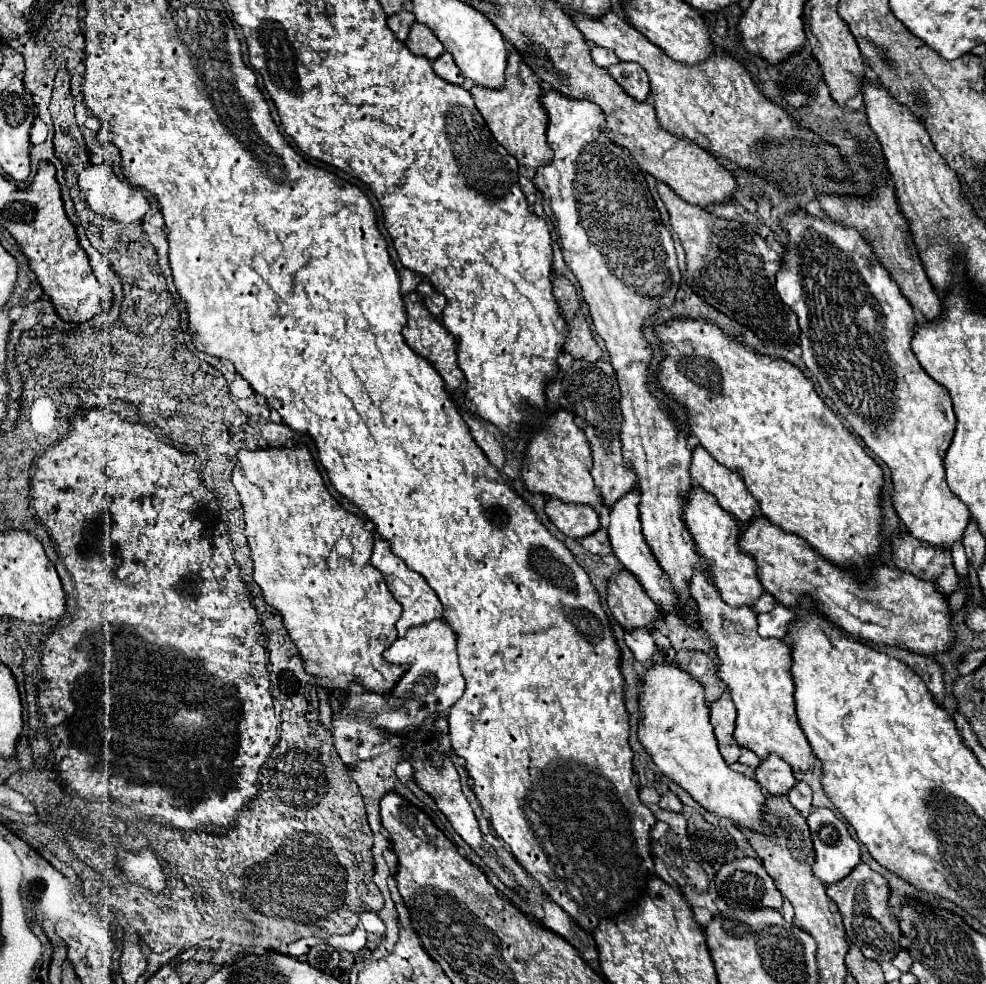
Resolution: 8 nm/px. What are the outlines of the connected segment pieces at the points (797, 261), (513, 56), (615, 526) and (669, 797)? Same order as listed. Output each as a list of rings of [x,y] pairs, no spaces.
[[[796,209],[792,211],[790,215],[782,217],[780,219],[780,227],[788,233],[788,243],[786,243],[786,253],[782,255],[782,267],[780,271],[776,273],[776,289],[778,289],[778,295],[782,297],[782,301],[798,315],[798,325],[800,325],[800,337],[798,337],[798,345],[802,349],[802,361],[806,363],[806,367],[816,375],[824,395],[836,405],[838,413],[852,425],[854,433],[862,437],[862,441],[866,443],[868,449],[874,451],[876,457],[880,457],[888,469],[892,471],[892,503],[894,503],[894,509],[900,517],[900,521],[906,525],[906,529],[920,541],[924,543],[930,543],[930,545],[944,545],[944,547],[952,547],[952,543],[960,541],[962,535],[964,535],[964,529],[970,521],[970,511],[968,507],[956,499],[956,495],[948,489],[948,483],[946,483],[946,473],[944,473],[944,455],[952,443],[952,437],[954,437],[954,427],[956,427],[956,417],[954,417],[954,411],[952,411],[952,399],[950,395],[946,393],[944,387],[940,387],[932,377],[928,377],[928,373],[920,367],[918,359],[914,357],[912,349],[910,349],[910,339],[912,339],[912,327],[916,325],[916,315],[914,315],[914,309],[912,305],[908,303],[908,299],[900,293],[896,281],[890,277],[890,273],[882,267],[882,263],[878,261],[878,257],[874,255],[874,249],[868,247],[868,243],[864,241],[864,237],[852,229],[852,227],[844,227],[840,225],[838,221],[830,221],[830,217],[818,217],[818,215],[810,215],[808,211],[804,209]]]
[[[510,47],[508,67],[506,67],[506,81],[500,89],[484,89],[482,85],[472,85],[470,89],[478,111],[482,113],[488,129],[496,137],[496,141],[518,159],[520,165],[528,165],[538,169],[552,159],[552,149],[546,141],[546,125],[548,113],[542,107],[540,99],[544,95],[542,81],[532,73],[532,69],[522,61],[520,53]]]
[[[634,489],[630,493],[626,493],[620,501],[616,501],[616,505],[610,509],[610,527],[608,527],[608,535],[610,535],[610,543],[612,543],[612,551],[618,557],[618,561],[640,581],[640,585],[644,587],[644,591],[648,593],[648,597],[652,597],[652,601],[656,603],[656,607],[660,609],[662,615],[682,615],[682,607],[678,601],[676,591],[672,589],[670,577],[660,569],[654,553],[650,551],[644,535],[642,535],[642,527],[640,527],[640,513],[638,513],[638,503],[640,503],[640,493]]]
[[[666,793],[666,795],[662,795],[662,799],[660,799],[660,803],[658,803],[662,809],[666,809],[666,811],[674,811],[674,813],[682,813],[682,809],[684,809],[684,805],[680,803],[680,799],[674,795],[674,793]]]

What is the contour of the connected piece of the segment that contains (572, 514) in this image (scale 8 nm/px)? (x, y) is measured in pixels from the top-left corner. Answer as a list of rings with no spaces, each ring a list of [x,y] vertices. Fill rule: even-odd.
[[[556,497],[546,499],[546,515],[560,533],[572,539],[582,539],[600,527],[598,513],[592,507],[564,503]]]

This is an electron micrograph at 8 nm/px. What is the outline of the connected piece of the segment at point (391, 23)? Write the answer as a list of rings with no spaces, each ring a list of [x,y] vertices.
[[[402,9],[400,13],[388,17],[388,27],[394,31],[394,37],[398,37],[398,41],[406,41],[406,35],[410,31],[410,25],[414,23],[414,15],[408,9]]]

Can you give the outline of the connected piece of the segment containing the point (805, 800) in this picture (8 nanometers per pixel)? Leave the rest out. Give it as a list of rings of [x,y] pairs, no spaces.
[[[798,781],[796,787],[788,793],[790,797],[790,803],[804,815],[808,815],[812,811],[812,789],[804,783],[804,781]]]

